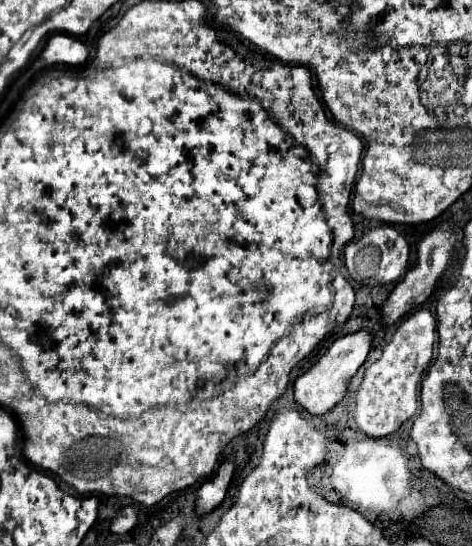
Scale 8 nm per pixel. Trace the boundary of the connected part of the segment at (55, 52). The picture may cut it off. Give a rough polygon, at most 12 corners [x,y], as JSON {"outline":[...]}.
{"outline":[[53,34],[41,52],[45,64],[79,66],[87,46],[67,34]]}

